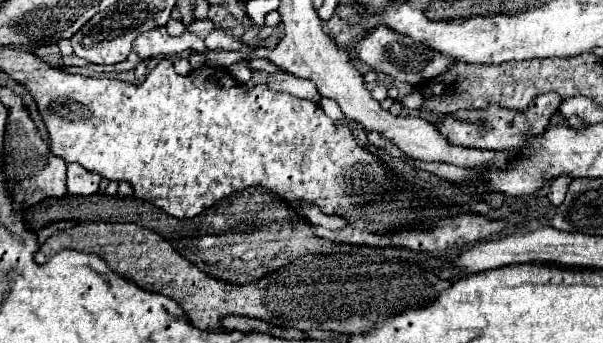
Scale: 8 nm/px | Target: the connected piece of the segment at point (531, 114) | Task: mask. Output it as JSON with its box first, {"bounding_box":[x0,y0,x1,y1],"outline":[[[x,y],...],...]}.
{"bounding_box":[430,92,560,150],"outline":[[[544,92],[536,96],[526,110],[510,110],[500,104],[490,104],[482,110],[458,110],[446,116],[434,116],[430,122],[438,128],[438,132],[454,146],[464,148],[480,148],[480,150],[516,150],[522,148],[526,132],[540,134],[550,124],[550,118],[560,110],[560,96],[556,92]]]}

